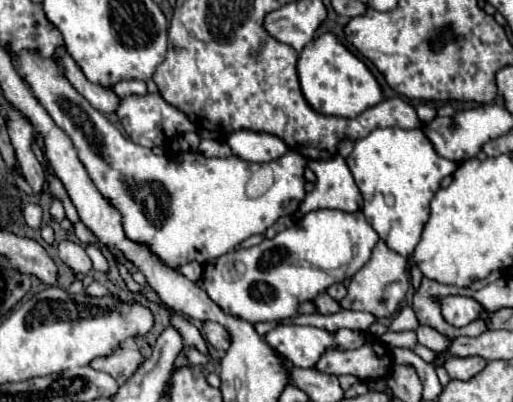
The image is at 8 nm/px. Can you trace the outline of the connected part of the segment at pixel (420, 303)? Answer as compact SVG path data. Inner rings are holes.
M424 278L416 296L414 296L414 312L420 320L420 324L426 324L426 326L432 326L436 328L438 332L442 332L444 336L448 338L458 338L458 336L478 336L482 332L486 332L486 324L484 322L474 322L466 328L454 328L450 324L444 322L442 314L440 314L440 304L438 304L438 296L450 296L450 294L456 294L456 288L454 286L446 286L446 284L438 284L434 280L428 280Z

